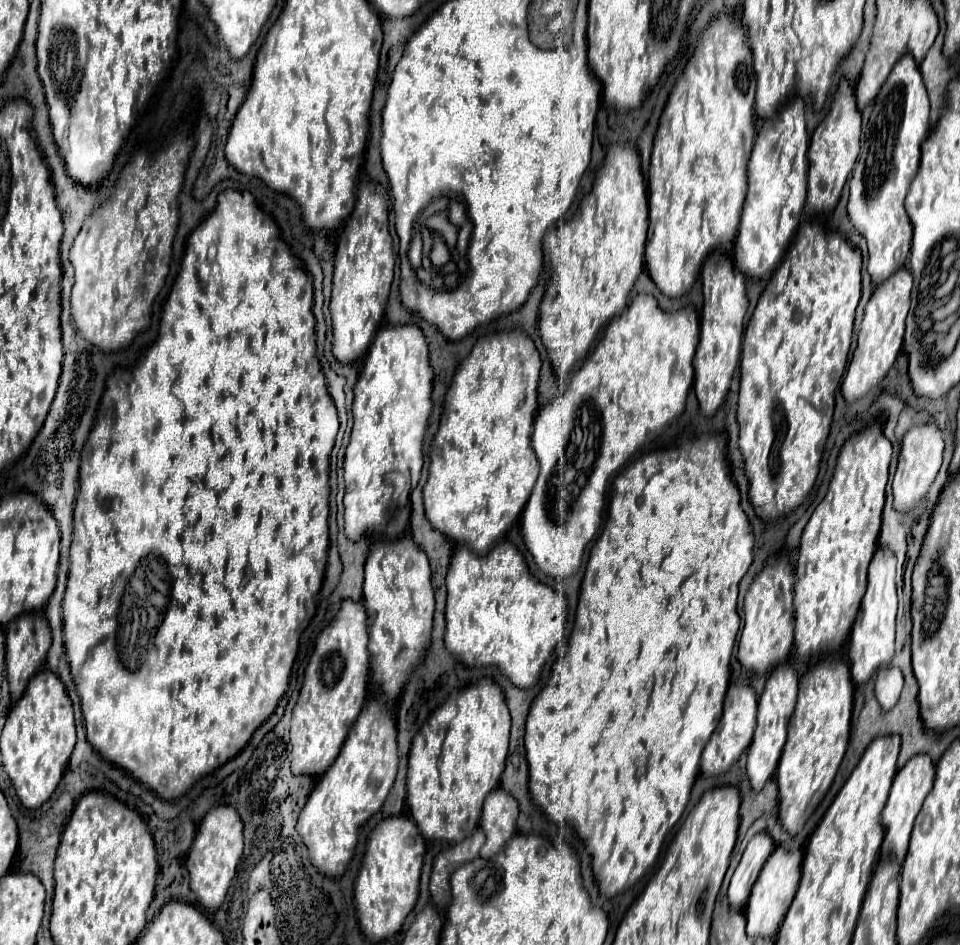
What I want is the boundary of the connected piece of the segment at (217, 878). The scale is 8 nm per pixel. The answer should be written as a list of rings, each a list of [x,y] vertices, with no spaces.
[[[226,804],[210,808],[198,828],[198,834],[186,858],[186,870],[190,874],[190,888],[196,892],[198,902],[210,912],[214,912],[224,902],[230,882],[234,878],[236,866],[242,856],[242,848],[244,848],[242,822],[240,822],[238,812]]]

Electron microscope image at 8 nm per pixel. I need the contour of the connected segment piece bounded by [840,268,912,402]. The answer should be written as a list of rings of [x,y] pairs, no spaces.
[[[900,268],[890,276],[890,280],[884,280],[868,300],[864,308],[864,320],[860,326],[858,342],[854,356],[848,364],[844,382],[842,382],[842,394],[846,402],[856,402],[862,398],[868,390],[872,390],[892,368],[900,348],[902,348],[902,336],[904,336],[904,320],[910,308],[910,292],[912,292],[912,274],[908,268]]]

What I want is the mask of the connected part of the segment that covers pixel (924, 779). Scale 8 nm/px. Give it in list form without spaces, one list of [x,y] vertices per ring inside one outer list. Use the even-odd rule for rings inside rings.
[[[918,754],[912,756],[904,768],[898,770],[892,788],[890,788],[890,796],[886,802],[886,808],[882,812],[882,824],[884,824],[884,848],[888,852],[892,852],[896,856],[896,860],[902,864],[906,850],[908,850],[908,840],[910,840],[910,832],[912,832],[912,824],[916,814],[920,812],[920,806],[924,802],[924,798],[928,796],[928,792],[932,790],[932,782],[934,782],[934,764],[930,760],[928,754]]]

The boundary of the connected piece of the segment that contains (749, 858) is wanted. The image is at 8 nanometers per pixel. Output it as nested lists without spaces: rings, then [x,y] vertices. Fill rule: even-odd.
[[[758,832],[756,836],[752,836],[752,840],[748,842],[742,860],[730,880],[728,886],[728,900],[732,908],[744,908],[750,896],[750,890],[764,866],[764,862],[768,860],[768,856],[774,850],[774,840],[768,836],[768,832]]]

